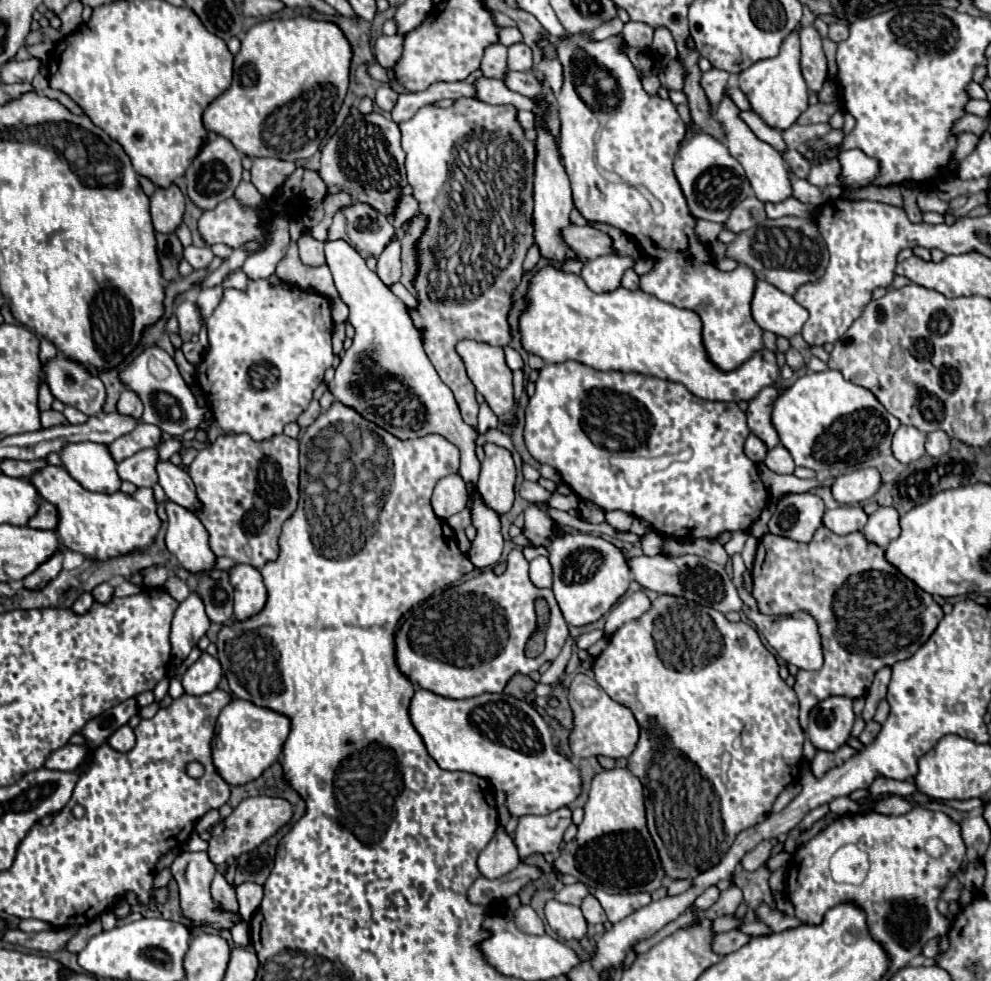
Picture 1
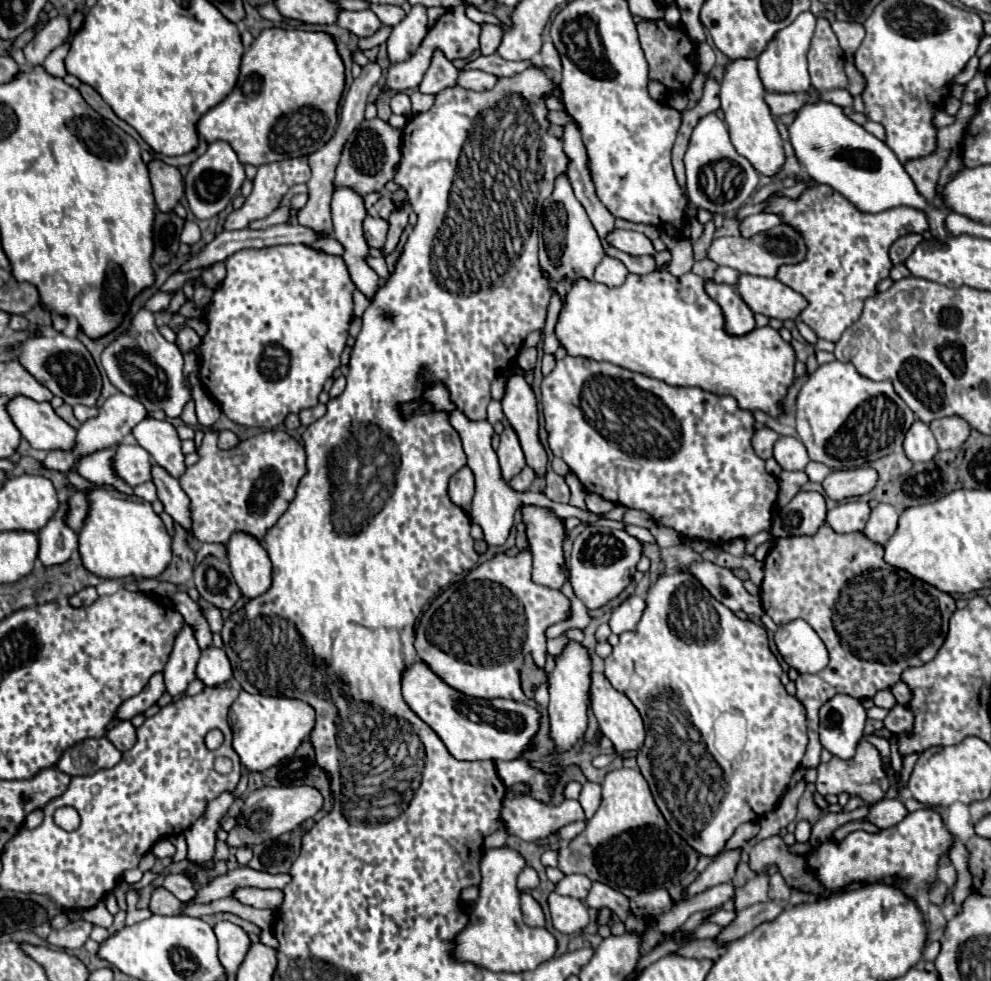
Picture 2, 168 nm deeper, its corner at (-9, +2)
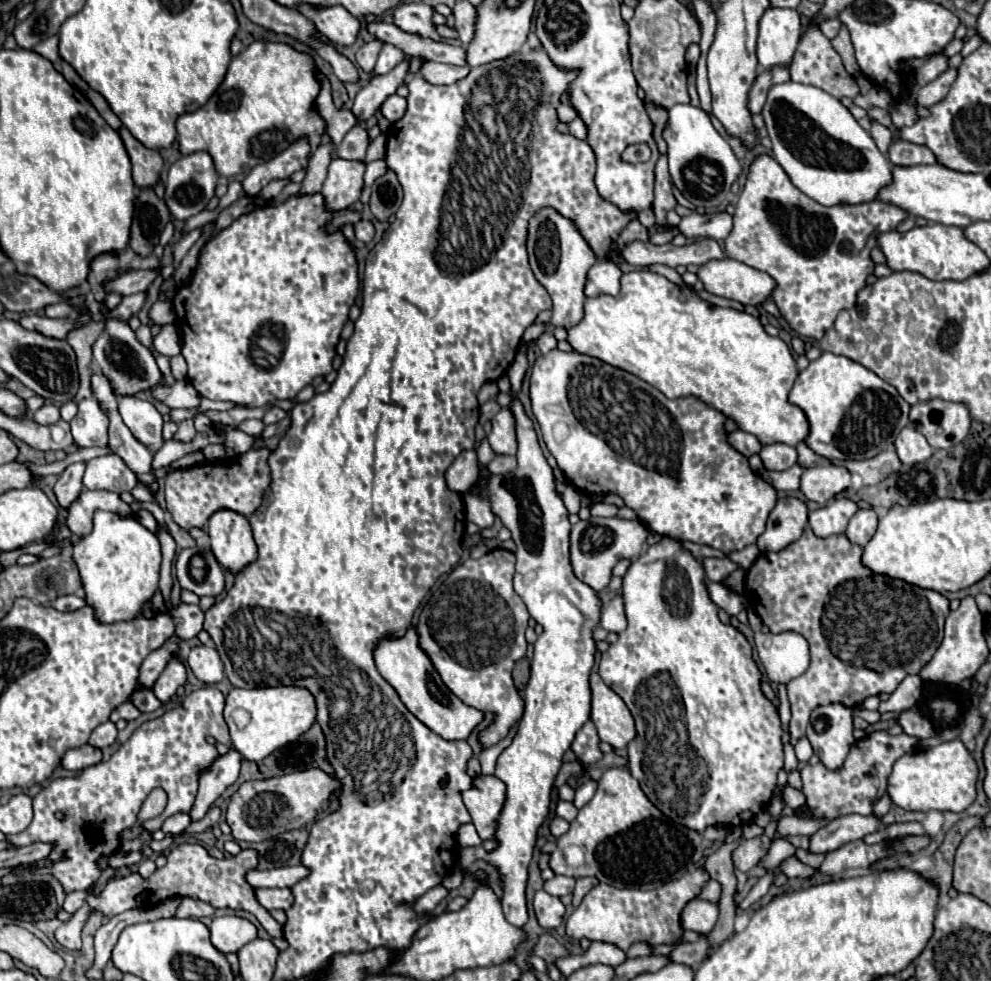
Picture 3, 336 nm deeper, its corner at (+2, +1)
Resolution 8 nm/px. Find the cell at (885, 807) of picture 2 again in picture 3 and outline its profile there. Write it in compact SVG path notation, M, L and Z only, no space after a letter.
M843 815L829 821L817 833L809 837L809 851L811 853L829 853L839 849L845 843L863 839L869 833L875 833L879 827L879 819L873 815L859 817L859 815Z

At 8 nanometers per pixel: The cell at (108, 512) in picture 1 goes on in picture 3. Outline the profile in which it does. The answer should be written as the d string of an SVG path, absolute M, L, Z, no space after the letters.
M97 511L93 531L75 541L73 559L83 579L85 601L99 623L121 623L139 617L143 613L143 605L149 603L159 589L159 539L135 517L121 519L115 513Z

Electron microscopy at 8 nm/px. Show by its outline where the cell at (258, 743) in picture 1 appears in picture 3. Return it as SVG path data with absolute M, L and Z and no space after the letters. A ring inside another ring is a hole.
M279 685L279 687L261 687L261 689L231 689L225 703L225 721L229 725L231 741L235 749L249 761L263 761L275 749L295 741L303 735L317 717L317 705L313 695L305 687ZM243 709L249 713L249 721L243 727L237 727L233 721L233 711Z

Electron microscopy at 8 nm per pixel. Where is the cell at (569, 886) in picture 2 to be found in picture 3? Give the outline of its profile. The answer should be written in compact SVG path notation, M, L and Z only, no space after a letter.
M555 875L553 879L545 881L545 891L549 895L555 895L555 897L563 897L563 895L569 895L575 887L575 879L573 877L565 877L565 875Z

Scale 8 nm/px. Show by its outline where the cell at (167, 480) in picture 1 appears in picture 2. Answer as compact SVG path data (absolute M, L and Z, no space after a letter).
M144 418L140 424L134 426L132 434L138 444L150 452L152 460L162 466L170 476L180 478L186 472L180 438L170 422Z

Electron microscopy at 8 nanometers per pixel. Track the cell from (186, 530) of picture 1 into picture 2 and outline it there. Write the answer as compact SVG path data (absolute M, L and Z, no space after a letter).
M156 466L152 468L152 482L158 488L158 498L164 504L164 510L186 530L188 538L194 538L192 534L192 510L190 500L186 492L182 492L178 480L174 480L164 468Z

